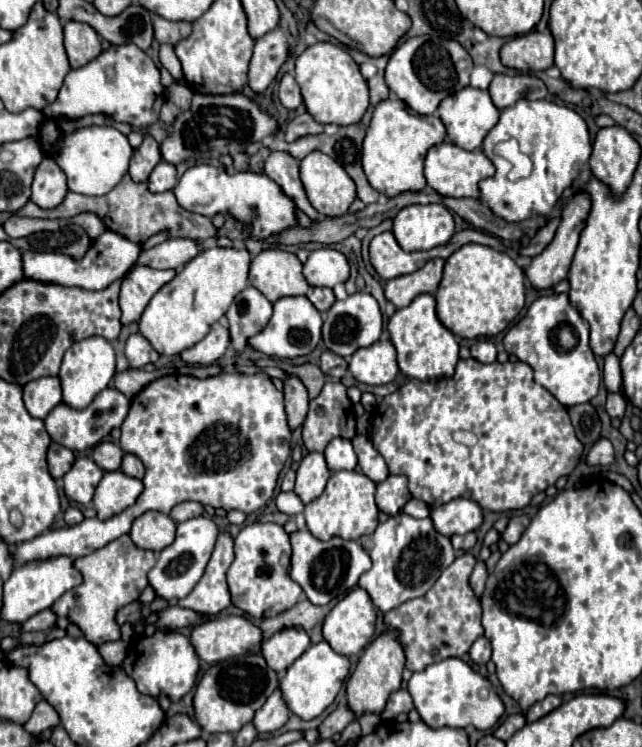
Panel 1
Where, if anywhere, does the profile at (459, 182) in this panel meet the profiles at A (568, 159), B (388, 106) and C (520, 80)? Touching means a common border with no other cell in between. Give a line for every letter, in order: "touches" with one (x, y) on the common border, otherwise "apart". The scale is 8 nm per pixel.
A: touches (487, 176)
B: touches (425, 156)
C: apart

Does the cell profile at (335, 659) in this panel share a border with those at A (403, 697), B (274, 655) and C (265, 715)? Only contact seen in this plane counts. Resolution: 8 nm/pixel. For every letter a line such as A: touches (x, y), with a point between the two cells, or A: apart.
A: apart
B: touches (297, 657)
C: touches (284, 699)

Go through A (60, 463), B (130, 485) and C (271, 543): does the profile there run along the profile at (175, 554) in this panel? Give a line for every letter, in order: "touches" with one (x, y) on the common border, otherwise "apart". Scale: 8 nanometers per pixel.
A: apart
B: apart
C: apart

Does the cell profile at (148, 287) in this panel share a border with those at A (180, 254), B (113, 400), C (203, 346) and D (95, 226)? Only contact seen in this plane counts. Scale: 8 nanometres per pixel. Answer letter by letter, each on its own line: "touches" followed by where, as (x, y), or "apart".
A: touches (156, 268)
B: apart
C: apart
D: apart

